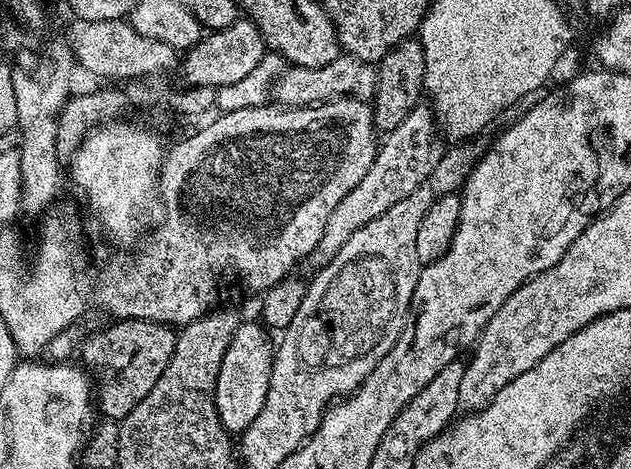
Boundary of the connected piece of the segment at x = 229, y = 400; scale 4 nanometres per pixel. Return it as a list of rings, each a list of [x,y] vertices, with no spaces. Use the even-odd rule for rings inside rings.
[[[240,321],[237,332],[233,332],[233,340],[225,352],[225,360],[221,360],[221,372],[217,372],[217,416],[221,416],[221,424],[232,436],[242,435],[243,431],[249,428],[249,424],[257,420],[261,408],[265,408],[265,396],[269,396],[269,376],[276,347],[273,345],[273,338],[271,342],[272,335],[256,322]]]

